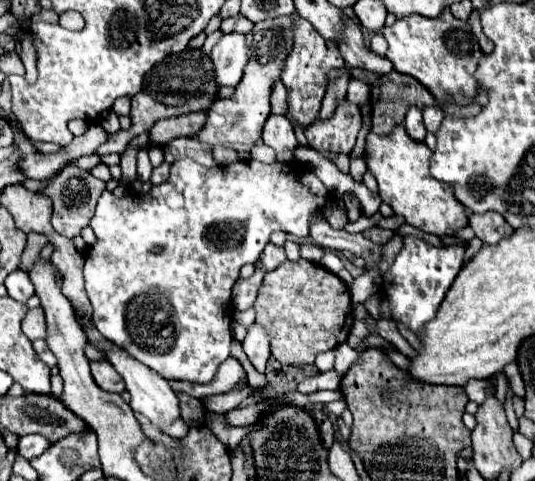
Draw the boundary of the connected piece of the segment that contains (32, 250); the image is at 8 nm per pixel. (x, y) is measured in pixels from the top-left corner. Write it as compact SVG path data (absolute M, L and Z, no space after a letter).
M27 234L27 248L25 248L25 254L21 258L21 270L29 272L29 262L33 262L33 258L39 256L41 248L43 248L43 236L41 234Z

